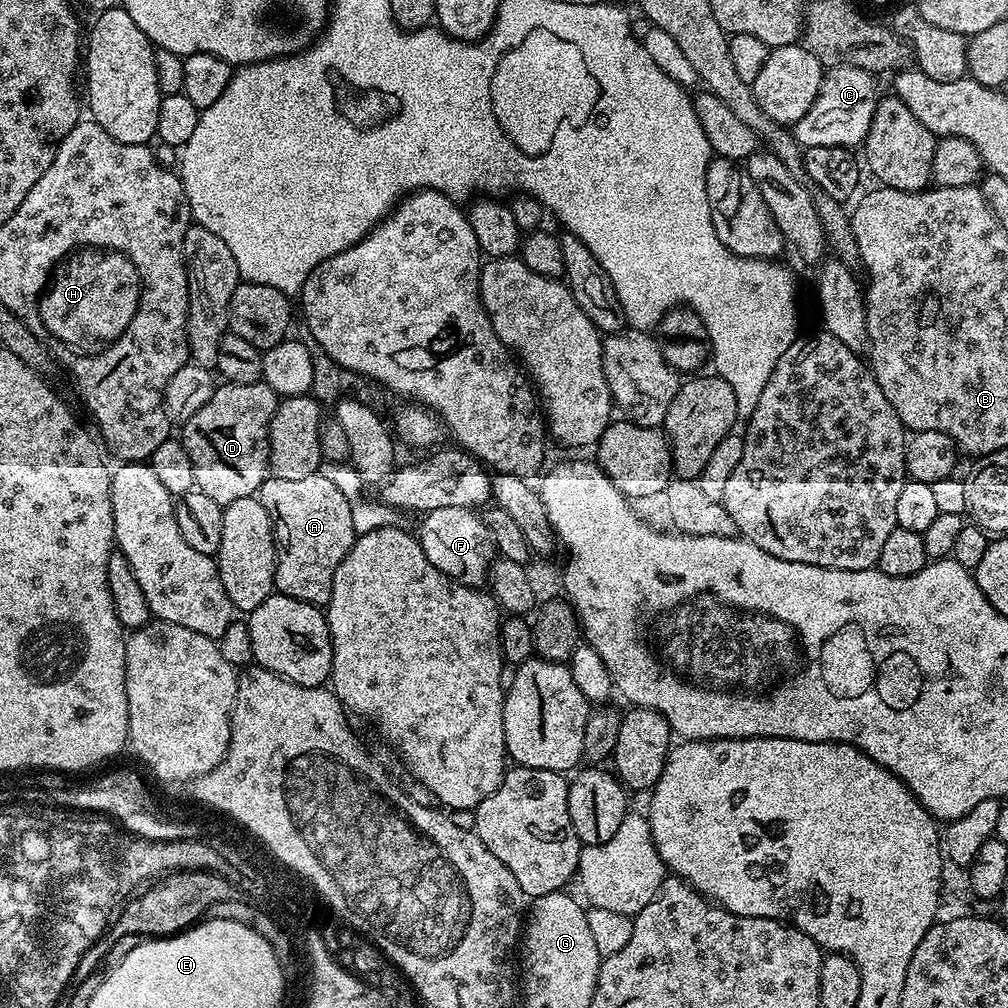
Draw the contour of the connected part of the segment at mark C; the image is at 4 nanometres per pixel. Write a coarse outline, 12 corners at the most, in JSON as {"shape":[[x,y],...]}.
{"shape":[[834,68],[794,125],[801,148],[863,145],[873,73]]}

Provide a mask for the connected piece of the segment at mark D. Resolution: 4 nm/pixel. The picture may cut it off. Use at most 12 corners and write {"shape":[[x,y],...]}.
{"shape":[[221,383],[182,425],[196,488],[221,506],[270,475],[278,395]]}

